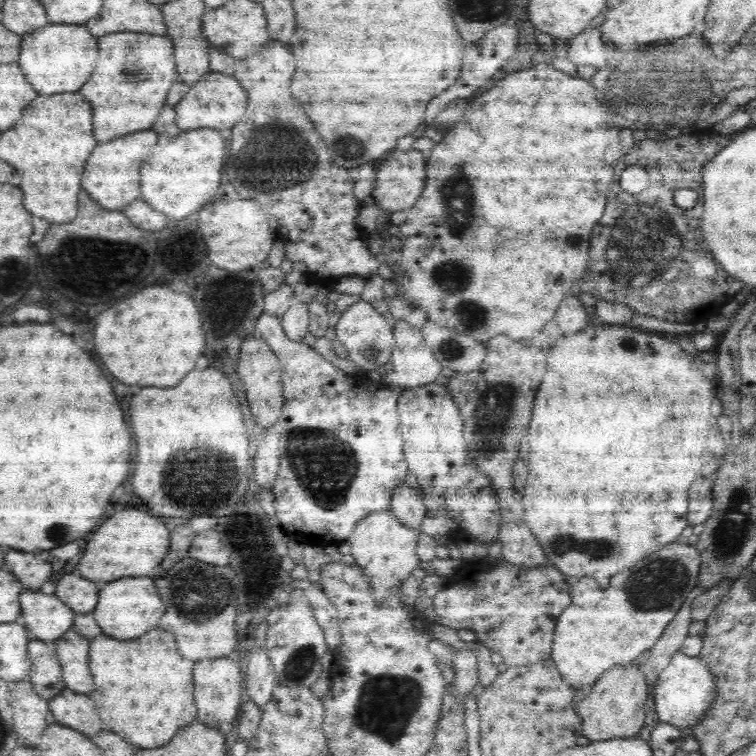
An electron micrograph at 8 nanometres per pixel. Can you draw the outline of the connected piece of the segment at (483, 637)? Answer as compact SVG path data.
M503 558L497 563L487 560L468 563L450 577L448 584L433 598L437 621L449 629L473 631L476 642L490 649L491 653L500 653L508 667L548 661L552 655L558 618L571 604L572 587L566 578L568 576L551 563L532 570L508 564Z

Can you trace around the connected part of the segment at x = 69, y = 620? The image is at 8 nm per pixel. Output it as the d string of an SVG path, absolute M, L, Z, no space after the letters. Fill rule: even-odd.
M26 590L19 597L19 604L22 610L19 622L28 628L31 636L35 639L55 642L68 630L72 629L75 613L54 594L42 594L42 592Z

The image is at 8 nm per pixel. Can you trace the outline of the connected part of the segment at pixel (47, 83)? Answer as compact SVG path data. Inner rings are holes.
M50 23L23 33L21 37L22 46L17 62L26 80L39 95L73 93L90 80L98 62L98 41L85 24Z

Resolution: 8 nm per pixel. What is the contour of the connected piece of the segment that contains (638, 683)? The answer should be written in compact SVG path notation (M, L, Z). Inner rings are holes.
M634 663L628 666L612 666L587 690L585 697L577 702L575 710L582 720L582 734L589 743L610 738L632 738L644 727L647 713L649 686L641 667Z

